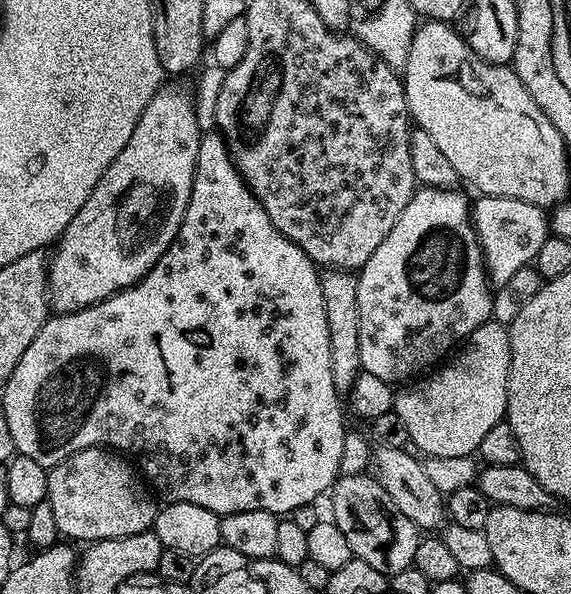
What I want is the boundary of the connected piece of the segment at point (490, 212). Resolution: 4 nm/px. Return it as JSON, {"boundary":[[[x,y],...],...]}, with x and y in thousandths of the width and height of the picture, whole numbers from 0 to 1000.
{"boundary":[[[841,328],[835,337],[825,343],[823,360],[841,424],[848,428],[848,453],[870,485],[883,483],[923,443],[926,448],[937,438],[942,419],[963,401],[963,362],[954,350],[900,332]]]}

